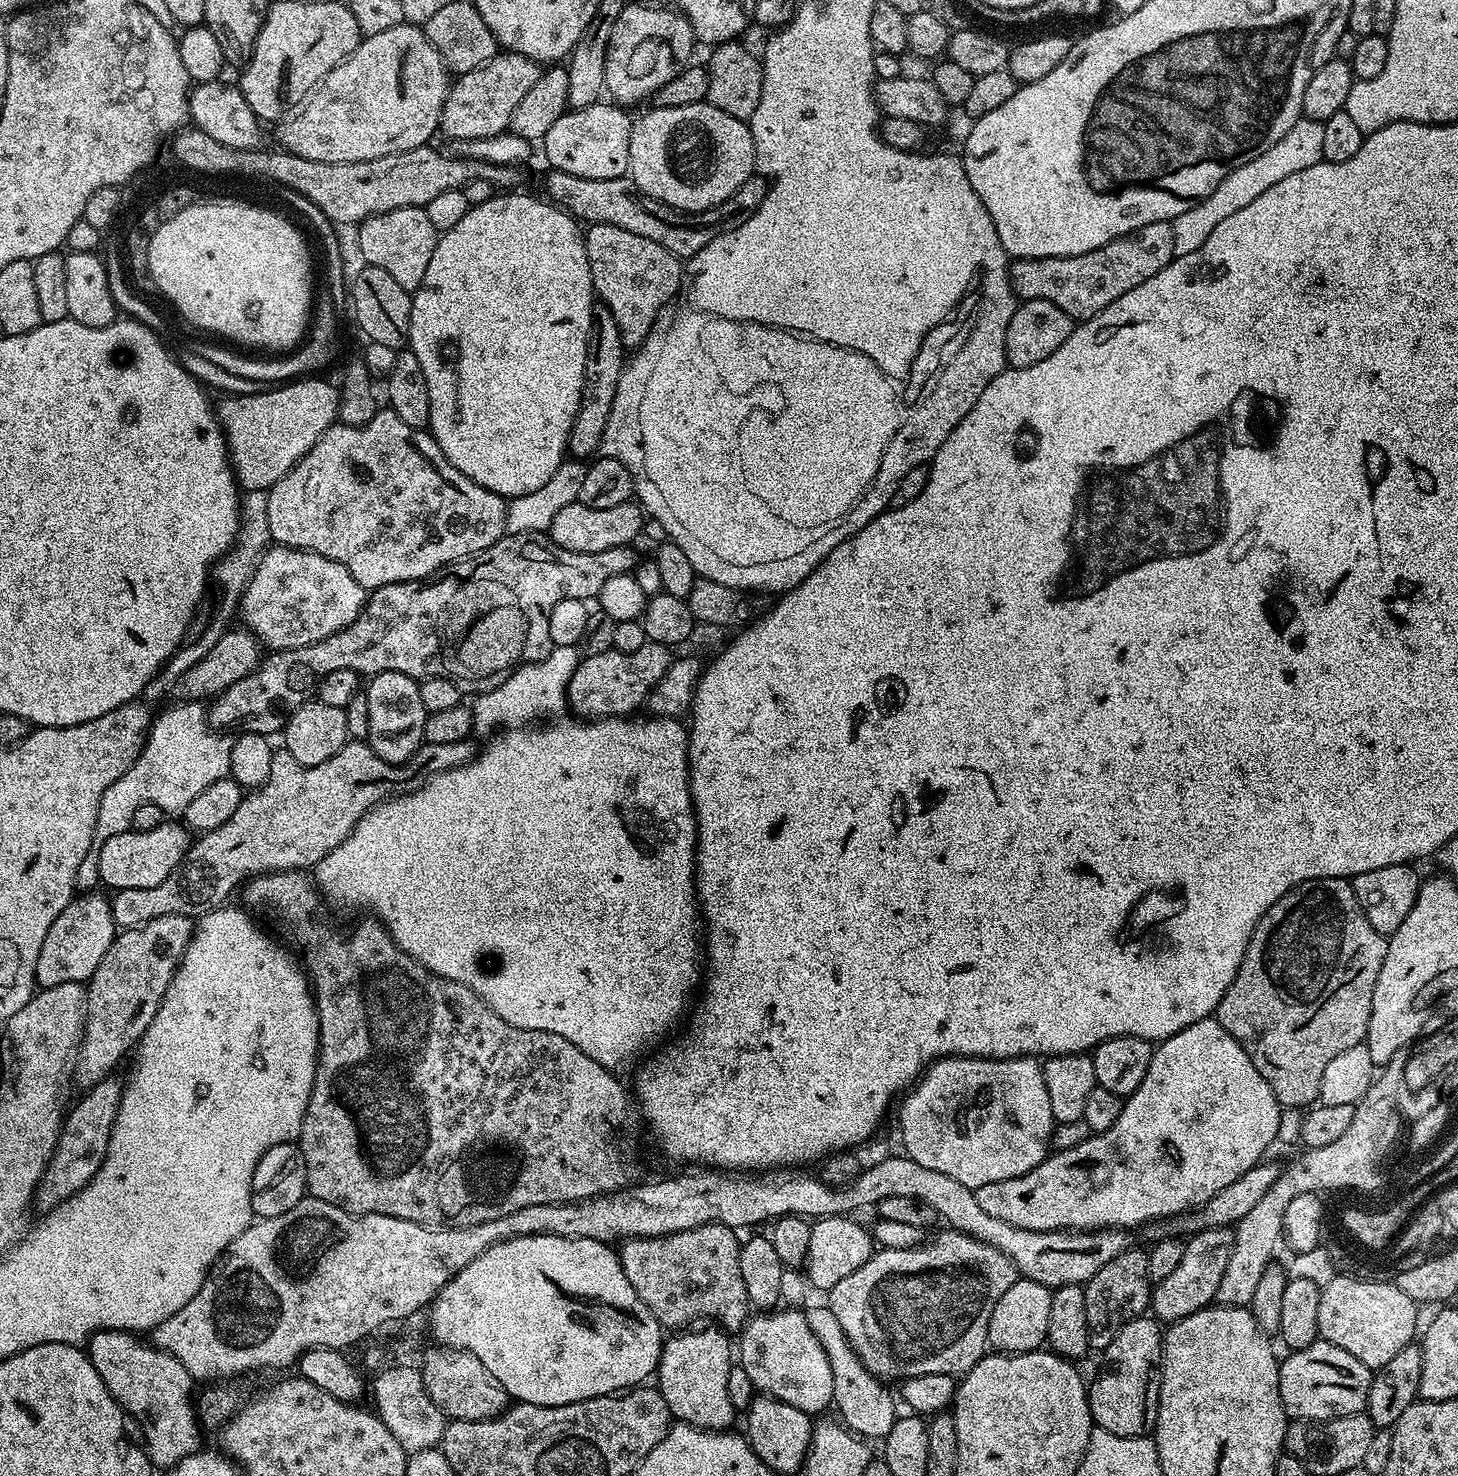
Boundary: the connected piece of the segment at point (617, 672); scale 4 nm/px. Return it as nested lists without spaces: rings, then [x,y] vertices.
[[[645,642],[639,650],[617,652],[609,650],[602,654],[584,656],[574,670],[568,683],[566,704],[580,718],[624,718],[636,707],[643,705],[656,683],[668,675],[674,656],[666,645]]]

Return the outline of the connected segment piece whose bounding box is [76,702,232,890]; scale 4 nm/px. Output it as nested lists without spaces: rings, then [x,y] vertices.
[[[175,703],[165,712],[155,713],[138,758],[132,763],[130,770],[126,770],[126,774],[122,774],[122,778],[118,778],[118,782],[111,784],[106,794],[102,794],[92,845],[90,850],[86,850],[86,858],[82,858],[82,866],[78,866],[76,875],[81,889],[92,890],[95,889],[92,887],[97,887],[100,878],[98,856],[102,846],[106,846],[107,840],[114,838],[114,834],[122,834],[131,829],[134,810],[138,810],[138,806],[153,804],[165,814],[183,813],[184,808],[194,802],[194,797],[206,790],[206,786],[229,775],[232,740],[211,728],[203,703]]]

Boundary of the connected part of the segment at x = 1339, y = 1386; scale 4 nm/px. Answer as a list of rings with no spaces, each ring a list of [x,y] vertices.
[[[1317,1338],[1305,1348],[1289,1351],[1287,1355],[1289,1356],[1280,1360],[1280,1393],[1284,1413],[1292,1420],[1323,1422],[1351,1418],[1365,1411],[1367,1392],[1370,1390],[1374,1372],[1362,1362],[1358,1362],[1358,1358],[1354,1358],[1354,1354],[1346,1354],[1346,1350],[1334,1346],[1330,1341]]]

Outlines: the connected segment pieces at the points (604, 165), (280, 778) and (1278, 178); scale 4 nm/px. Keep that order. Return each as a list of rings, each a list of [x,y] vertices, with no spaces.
[[[601,102],[585,108],[574,108],[565,112],[550,130],[546,130],[542,147],[544,156],[552,163],[551,167],[557,172],[574,174],[578,178],[618,178],[629,171],[630,134],[632,133],[633,117],[628,117],[623,107],[612,102]]]
[[[349,739],[348,743],[342,746],[342,750],[334,754],[334,758],[326,758],[326,762],[318,766],[304,768],[294,762],[289,752],[273,751],[270,778],[266,778],[261,787],[249,791],[238,810],[234,810],[233,816],[222,822],[218,830],[197,835],[180,865],[170,870],[163,882],[158,882],[158,886],[146,886],[138,890],[119,890],[111,897],[112,917],[117,929],[137,928],[154,918],[170,914],[199,918],[221,907],[225,903],[224,895],[245,878],[270,872],[315,869],[316,864],[322,862],[322,858],[326,858],[330,850],[337,848],[356,829],[357,822],[369,815],[373,808],[377,808],[385,800],[418,791],[432,777],[467,764],[477,752],[477,745],[472,745],[468,740],[442,744],[423,743],[405,764],[391,764],[382,762],[382,758],[378,758],[378,754],[374,754],[374,750],[365,741]]]
[[[1307,118],[1296,120],[1294,126],[1290,126],[1290,130],[1286,130],[1286,134],[1278,138],[1274,146],[1270,146],[1270,150],[1266,150],[1258,158],[1246,162],[1240,168],[1230,170],[1230,174],[1226,174],[1226,178],[1218,182],[1214,194],[1210,194],[1190,210],[1186,210],[1186,214],[1178,214],[1174,217],[1170,221],[1174,234],[1174,257],[1194,254],[1200,249],[1202,242],[1210,238],[1210,230],[1214,230],[1218,222],[1230,218],[1230,214],[1242,210],[1242,206],[1248,205],[1249,202],[1254,202],[1254,198],[1259,198],[1265,190],[1270,190],[1270,186],[1282,182],[1282,178],[1290,174],[1298,174],[1298,170],[1306,170],[1306,166],[1321,163],[1324,155],[1320,149],[1320,126],[1319,120]]]

